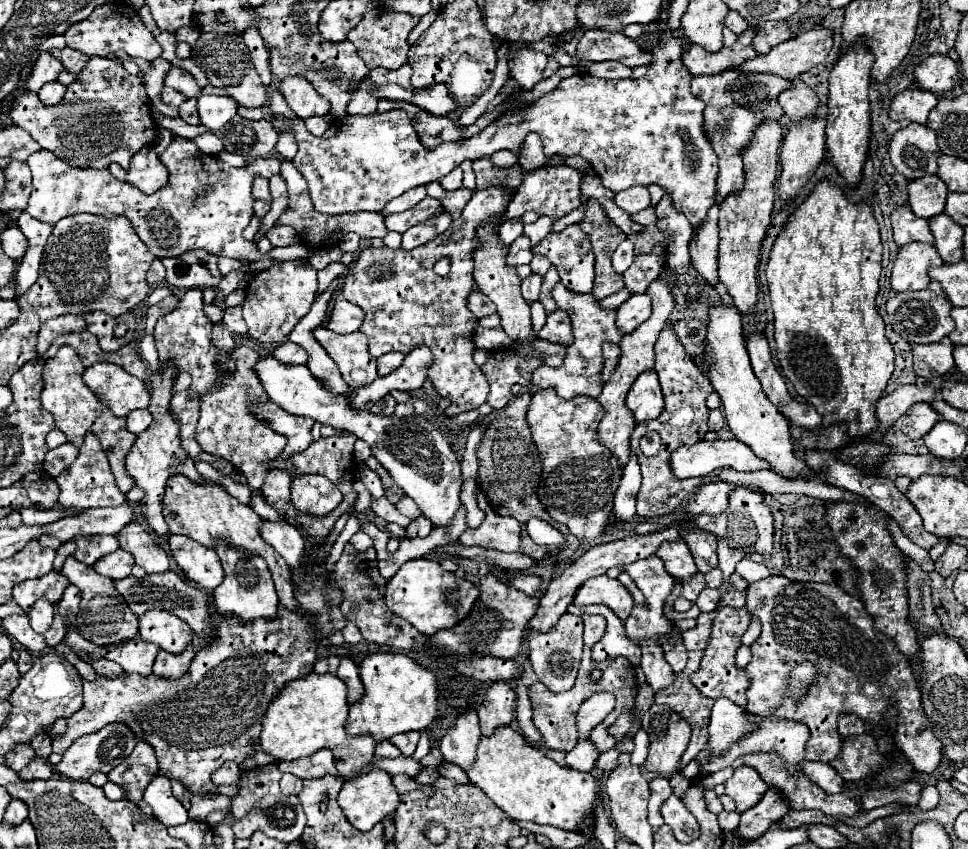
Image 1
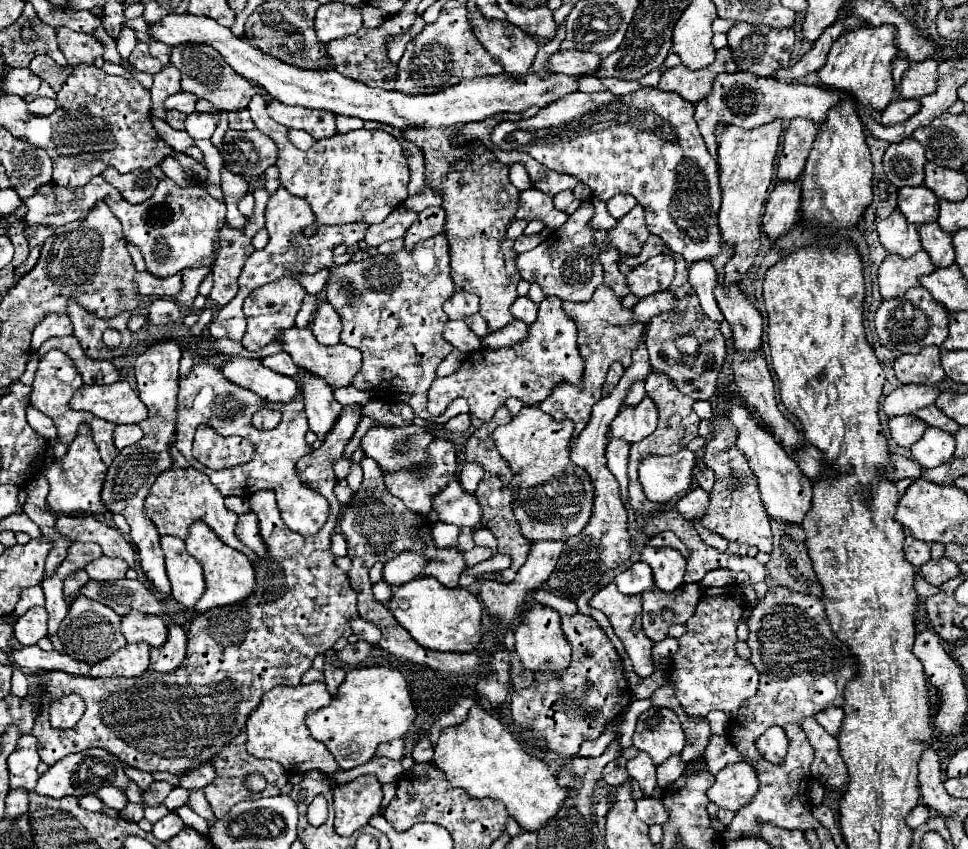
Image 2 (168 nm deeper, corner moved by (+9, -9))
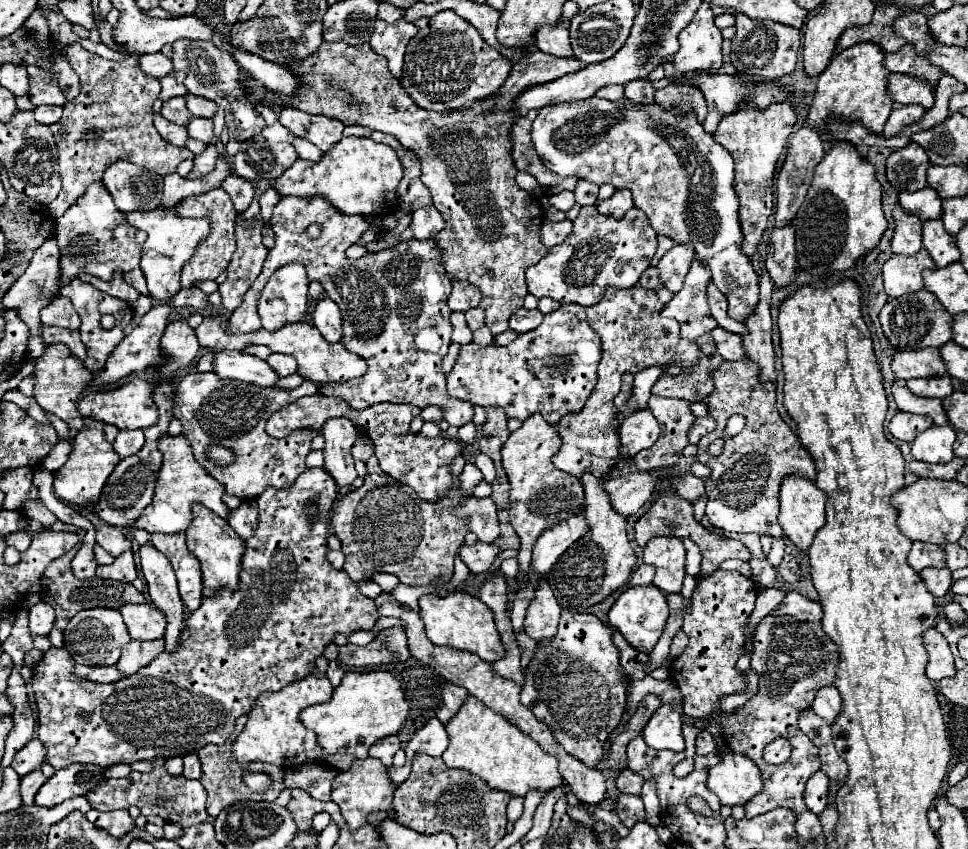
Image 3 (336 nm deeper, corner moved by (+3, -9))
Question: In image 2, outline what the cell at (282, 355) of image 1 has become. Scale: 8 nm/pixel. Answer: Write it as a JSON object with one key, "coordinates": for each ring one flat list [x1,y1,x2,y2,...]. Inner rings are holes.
{"coordinates":[[280,351,276,355,268,355,262,359,262,365,276,371,276,373,282,373,282,375,288,375,288,377,294,377,298,367,294,365,292,357,286,353,286,351]]}

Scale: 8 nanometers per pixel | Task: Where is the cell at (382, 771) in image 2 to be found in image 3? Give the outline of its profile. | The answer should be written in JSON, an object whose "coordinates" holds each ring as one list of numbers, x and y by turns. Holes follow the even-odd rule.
{"coordinates":[[320,761,306,763,294,769,284,771,284,789,304,789,314,799,328,801,332,793,332,779,336,777,336,769,322,765]]}

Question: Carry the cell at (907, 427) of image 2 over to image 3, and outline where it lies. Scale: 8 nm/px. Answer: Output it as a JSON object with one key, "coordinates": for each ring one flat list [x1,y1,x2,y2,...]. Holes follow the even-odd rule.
{"coordinates":[[898,411,898,413,892,417,888,429,890,429,890,433,892,433,896,439,912,443,912,439,914,439,920,431,928,429,930,425,932,425,932,417,928,417,928,415,914,415,914,413,902,413,902,411]]}

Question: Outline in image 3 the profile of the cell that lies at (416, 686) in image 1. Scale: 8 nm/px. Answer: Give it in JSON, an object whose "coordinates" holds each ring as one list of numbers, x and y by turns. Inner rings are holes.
{"coordinates":[[348,671,334,689,330,701,310,705,300,713,306,729,312,729,322,747,322,761,338,771,348,771,352,761,366,759,368,749,382,737,396,735,408,717,408,703,396,677,388,671]]}

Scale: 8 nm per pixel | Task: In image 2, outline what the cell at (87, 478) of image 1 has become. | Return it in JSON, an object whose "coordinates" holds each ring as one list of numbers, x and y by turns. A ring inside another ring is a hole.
{"coordinates":[[82,425,78,429,76,439,70,443,68,453,60,461,52,461,44,467,44,475,50,483,50,493,48,493,48,507,56,515,106,515,108,509,104,507,100,499,100,491,106,479,106,465,102,463,98,449,92,441,90,427]]}

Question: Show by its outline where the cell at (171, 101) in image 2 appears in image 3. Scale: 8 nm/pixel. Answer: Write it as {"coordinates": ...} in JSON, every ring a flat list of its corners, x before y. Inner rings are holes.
{"coordinates":[[186,95,186,103,188,103,188,109,194,117,206,117,206,119,214,119,218,107,216,103,208,101,208,99,200,99,196,95]]}

